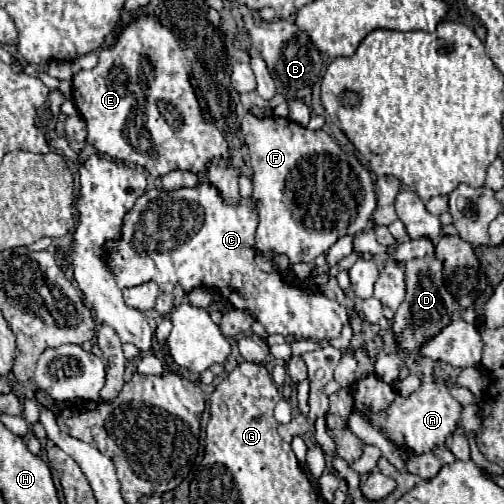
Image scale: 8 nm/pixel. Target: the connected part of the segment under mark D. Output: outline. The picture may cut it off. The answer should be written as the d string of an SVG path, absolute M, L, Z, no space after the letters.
M436 257L406 261L406 299L400 303L400 309L396 309L392 319L392 337L396 349L394 353L384 353L376 359L374 371L380 379L398 379L402 367L418 363L422 357L420 345L436 337L436 333L440 333L440 329L452 321L456 303L444 285L442 271L444 263Z

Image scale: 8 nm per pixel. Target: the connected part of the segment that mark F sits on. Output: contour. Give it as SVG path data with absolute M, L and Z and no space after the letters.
M246 113L242 123L240 123L241 134L244 135L244 141L250 149L250 163L252 163L252 171L254 171L254 199L256 199L256 205L258 205L258 217L260 217L260 223L258 223L258 231L256 231L256 247L260 251L276 251L276 253L284 253L288 255L290 263L310 263L314 261L318 255L326 253L340 237L344 235L356 235L360 233L368 221L372 219L372 213L376 209L376 193L374 193L374 181L370 177L370 171L366 167L362 167L358 163L358 159L354 157L354 161L350 159L350 155L346 155L338 143L326 135L322 129L318 131L310 131L290 119L282 119L282 117L254 117L252 113Z

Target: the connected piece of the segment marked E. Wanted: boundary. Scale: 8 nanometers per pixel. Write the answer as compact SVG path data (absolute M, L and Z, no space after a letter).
M142 15L130 21L116 45L98 53L98 65L72 79L74 105L88 127L86 141L100 153L144 167L154 177L172 169L204 173L212 159L228 157L222 131L202 117L190 85L190 69L176 37L156 17Z

